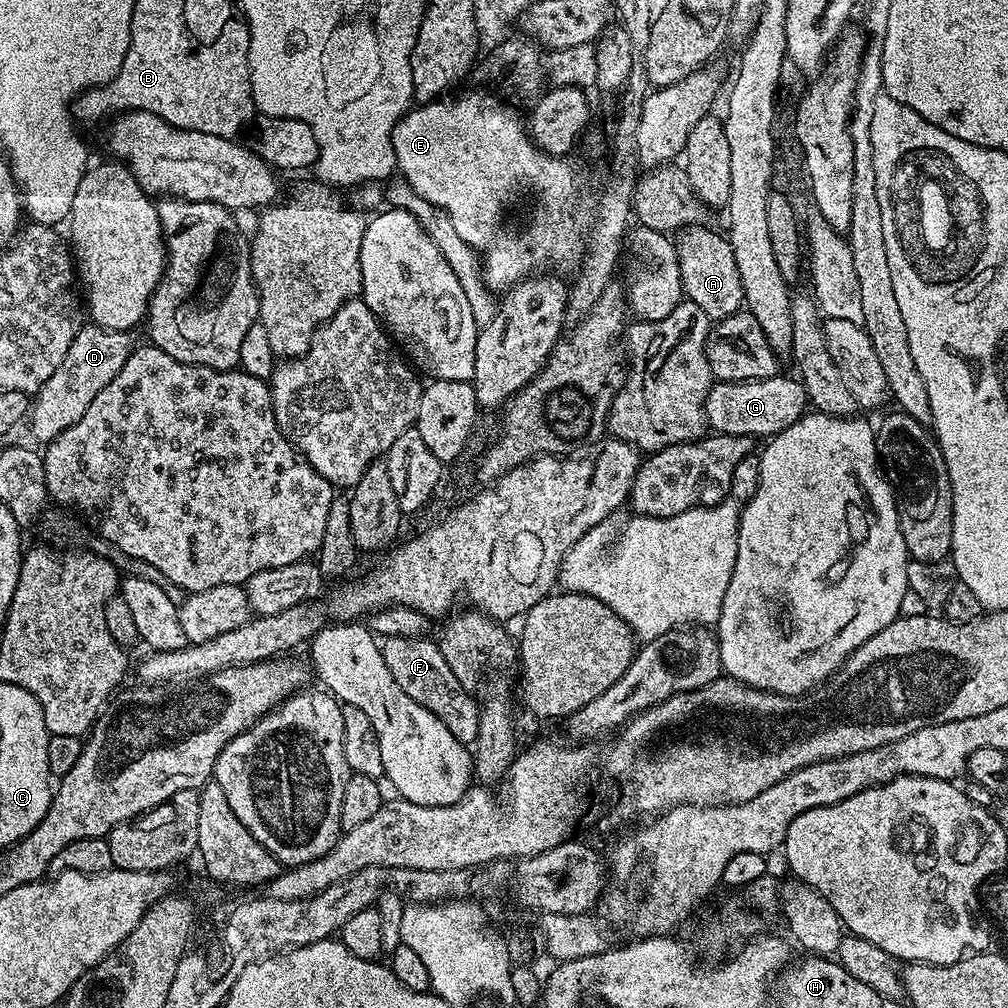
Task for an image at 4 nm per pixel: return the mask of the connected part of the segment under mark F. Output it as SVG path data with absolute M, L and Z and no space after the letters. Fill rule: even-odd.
M390 637L383 641L380 653L386 662L394 682L418 702L418 706L426 706L430 714L434 714L458 738L458 742L469 746L475 745L478 738L478 722L480 721L480 705L477 697L462 688L454 678L449 663L443 658L437 641L432 638Z

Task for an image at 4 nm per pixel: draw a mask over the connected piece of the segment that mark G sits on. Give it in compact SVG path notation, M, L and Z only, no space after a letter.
M777 374L765 380L725 380L713 383L704 403L704 417L708 419L708 428L713 433L725 436L750 436L753 438L771 438L782 430L794 426L809 411L810 405L804 385L799 379Z

